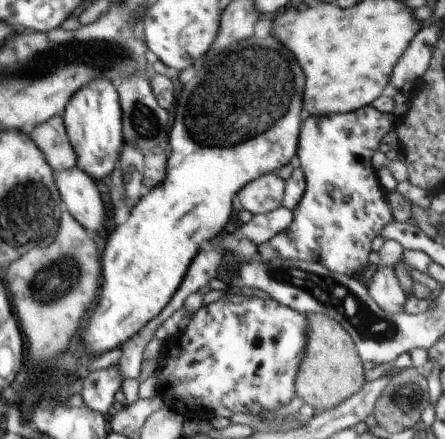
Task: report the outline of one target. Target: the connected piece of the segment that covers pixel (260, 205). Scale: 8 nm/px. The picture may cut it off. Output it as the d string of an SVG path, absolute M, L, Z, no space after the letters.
M276 173L265 174L248 183L237 197L244 210L253 215L263 215L281 206L284 191L285 180Z

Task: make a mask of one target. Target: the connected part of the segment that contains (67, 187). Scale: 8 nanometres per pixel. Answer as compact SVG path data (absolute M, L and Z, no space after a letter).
M80 168L55 171L56 186L68 212L88 232L100 232L104 224L104 204L94 180Z

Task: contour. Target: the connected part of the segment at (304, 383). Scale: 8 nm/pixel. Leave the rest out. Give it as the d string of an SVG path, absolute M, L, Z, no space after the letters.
M306 314L306 354L296 374L296 393L316 412L332 410L349 396L362 390L366 379L362 358L346 329L325 314Z

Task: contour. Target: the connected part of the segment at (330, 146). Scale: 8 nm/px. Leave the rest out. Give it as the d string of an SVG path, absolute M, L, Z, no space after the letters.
M372 105L330 116L306 116L300 128L295 159L295 164L304 174L306 190L302 200L293 210L292 224L268 242L258 246L259 258L264 262L283 258L320 263L332 272L360 279L369 266L368 256L372 252L374 238L381 234L384 226L394 221L392 208L388 202L388 192L380 185L371 158L378 151L382 138L392 129L396 129L398 119L396 113L384 113Z

